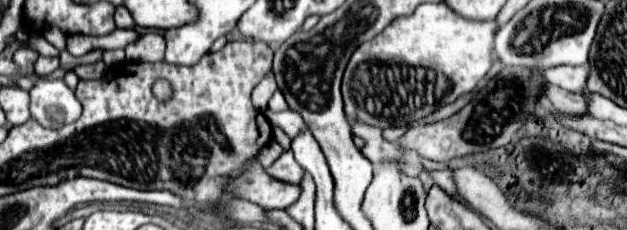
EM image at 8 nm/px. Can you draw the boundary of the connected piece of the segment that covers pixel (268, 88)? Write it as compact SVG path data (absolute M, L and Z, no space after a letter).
M263 77L263 81L253 89L253 95L251 95L255 109L259 109L261 113L265 113L267 111L267 101L269 101L269 97L275 91L277 91L277 85L275 85L273 77Z

